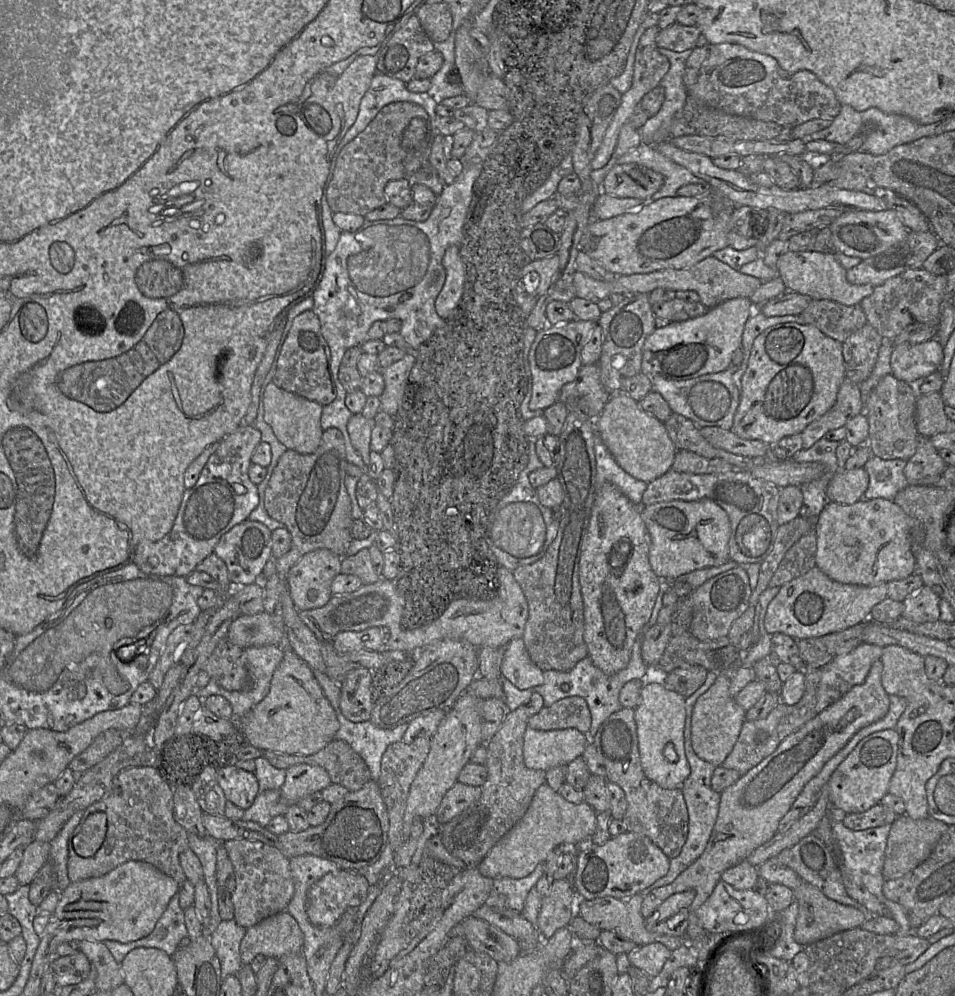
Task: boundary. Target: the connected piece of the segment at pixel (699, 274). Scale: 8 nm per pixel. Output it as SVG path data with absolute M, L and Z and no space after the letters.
M714 255L706 257L695 265L685 269L664 269L646 274L632 274L616 276L612 281L596 280L582 272L575 272L573 285L576 297L597 302L604 298L621 297L622 295L646 293L656 288L666 288L674 291L695 291L700 302L708 308L715 307L722 302L737 298L749 298L763 282L750 275L734 270L721 262Z

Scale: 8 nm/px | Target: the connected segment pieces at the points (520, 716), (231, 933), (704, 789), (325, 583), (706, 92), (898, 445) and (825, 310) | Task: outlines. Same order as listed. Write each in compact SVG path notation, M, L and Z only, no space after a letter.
M526 706L510 711L500 729L485 744L487 780L481 797L468 809L441 827L441 840L447 851L468 866L477 866L524 816L537 789L546 783L546 771L530 769L524 763L524 734L528 728Z
M234 919L222 920L210 936L210 942L220 962L222 980L229 975L236 975L243 964L240 958L240 943L246 930L247 928L238 925Z
M708 671L705 682L689 697L685 700L686 707L686 721L684 727L684 744L685 744L685 754L690 765L690 774L688 778L684 781L681 786L681 790L684 795L684 799L687 805L689 813L689 831L686 842L682 847L680 854L670 859L670 866L667 874L657 881L655 881L649 887L643 889L640 893L646 896L654 889L668 885L672 883L679 874L681 874L688 866L690 866L705 850L707 843L710 839L713 827L717 820L719 812L719 804L721 799L721 793L713 790L711 786L711 779L716 769L716 766L712 763L705 761L697 756L692 747L691 741L691 722L692 722L692 712L697 699L704 694L715 682L719 673L714 671Z
M320 548L305 554L287 574L287 588L299 611L324 606L332 597L331 584L341 573L342 558Z
M708 43L693 48L686 60L683 81L688 95L712 108L775 122L785 129L793 129L812 119L834 119L842 108L834 91L812 72L787 72L770 55L739 44Z
M892 374L885 375L870 393L865 405L865 415L869 424L867 445L872 455L883 459L908 461L916 452L919 433L916 428L917 393L906 382Z
M826 299L812 300L801 315L805 323L841 343L868 323L860 304L847 306Z

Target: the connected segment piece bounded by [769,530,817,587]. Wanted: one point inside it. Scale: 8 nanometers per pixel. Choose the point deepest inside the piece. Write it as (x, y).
(801, 557)

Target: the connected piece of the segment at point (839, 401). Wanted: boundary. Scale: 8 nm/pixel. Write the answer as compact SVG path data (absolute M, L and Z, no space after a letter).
M847 377L842 381L835 404L802 432L802 447L807 450L831 430L843 427L855 416L864 413L859 384Z

